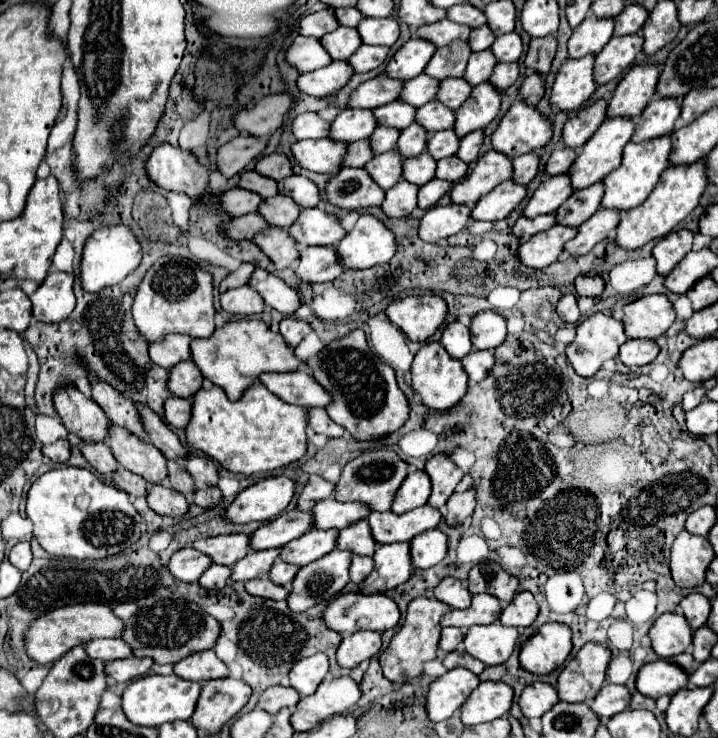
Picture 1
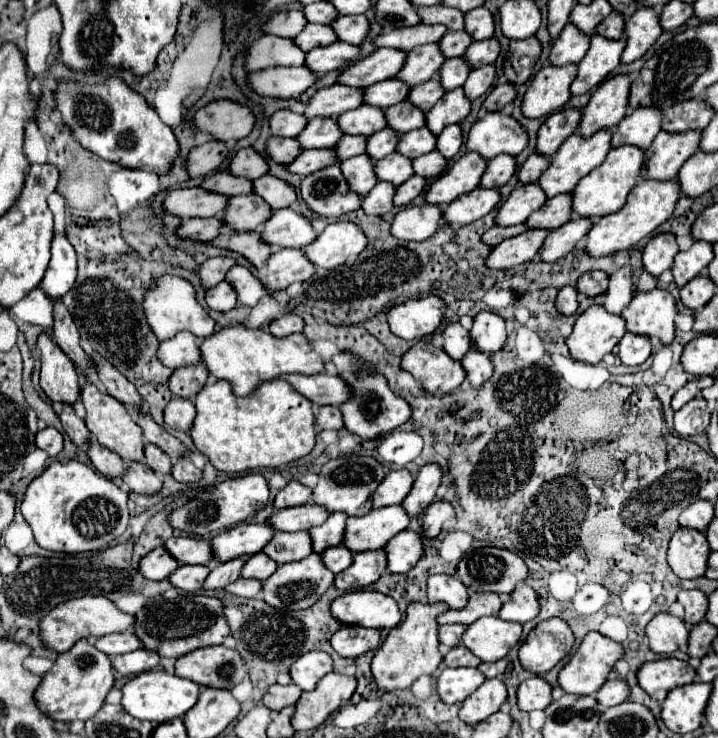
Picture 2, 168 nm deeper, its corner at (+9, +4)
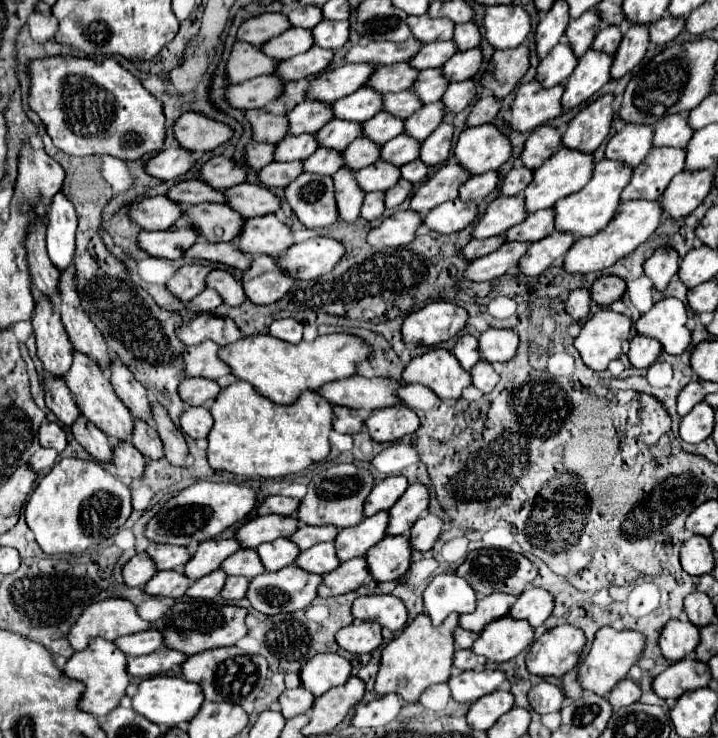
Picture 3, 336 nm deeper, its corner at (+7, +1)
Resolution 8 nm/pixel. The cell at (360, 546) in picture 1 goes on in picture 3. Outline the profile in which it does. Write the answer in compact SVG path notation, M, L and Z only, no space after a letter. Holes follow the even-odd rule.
M300 523L298 529L288 537L292 543L296 543L302 551L306 547L312 547L314 543L322 543L322 541L334 541L336 539L338 529L336 527L310 527Z

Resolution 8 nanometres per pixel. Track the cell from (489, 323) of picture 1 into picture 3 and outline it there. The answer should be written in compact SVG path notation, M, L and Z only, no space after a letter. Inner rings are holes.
M488 329L480 335L480 357L488 363L506 363L516 355L518 335L512 329Z

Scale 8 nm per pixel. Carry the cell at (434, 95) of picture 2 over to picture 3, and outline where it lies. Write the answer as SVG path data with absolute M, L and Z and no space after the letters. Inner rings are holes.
M400 91L400 93L390 93L382 97L382 111L406 119L406 115L412 115L418 111L422 103L418 103L418 97L412 91Z

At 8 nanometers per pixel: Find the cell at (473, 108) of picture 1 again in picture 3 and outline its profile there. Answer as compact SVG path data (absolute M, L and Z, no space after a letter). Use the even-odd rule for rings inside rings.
M440 101L422 105L414 115L404 119L404 133L416 141L422 141L434 131L434 127L438 127L438 123L442 119L444 119L444 115L442 115L442 103Z

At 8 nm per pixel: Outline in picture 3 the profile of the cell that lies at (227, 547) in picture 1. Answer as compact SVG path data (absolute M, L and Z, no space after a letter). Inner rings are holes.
M152 543L146 549L146 553L150 555L150 559L154 561L158 571L183 570L186 559L190 559L188 551L184 547L178 547L178 545L162 545L162 547L158 547L156 543Z

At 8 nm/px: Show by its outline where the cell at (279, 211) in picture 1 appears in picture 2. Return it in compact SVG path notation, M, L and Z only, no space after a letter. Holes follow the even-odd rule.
M246 194L246 196L234 196L228 200L228 208L222 216L224 224L228 228L234 228L238 232L252 232L268 218L272 216L272 208L260 200L256 194Z

